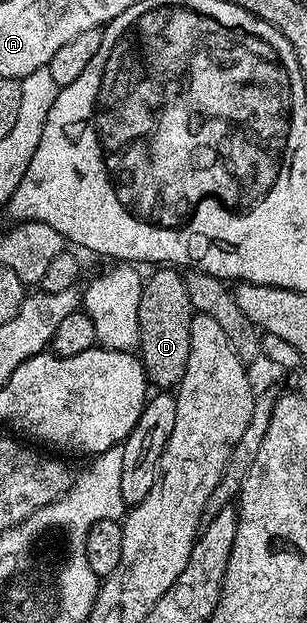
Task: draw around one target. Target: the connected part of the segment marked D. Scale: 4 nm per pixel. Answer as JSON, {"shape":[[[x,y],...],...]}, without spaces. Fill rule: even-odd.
{"shape":[[[163,265],[152,271],[155,272],[151,276],[146,276],[141,309],[137,309],[137,321],[141,321],[137,354],[152,388],[175,389],[185,377],[185,365],[189,365],[189,329],[193,308],[187,280],[174,266]]]}

